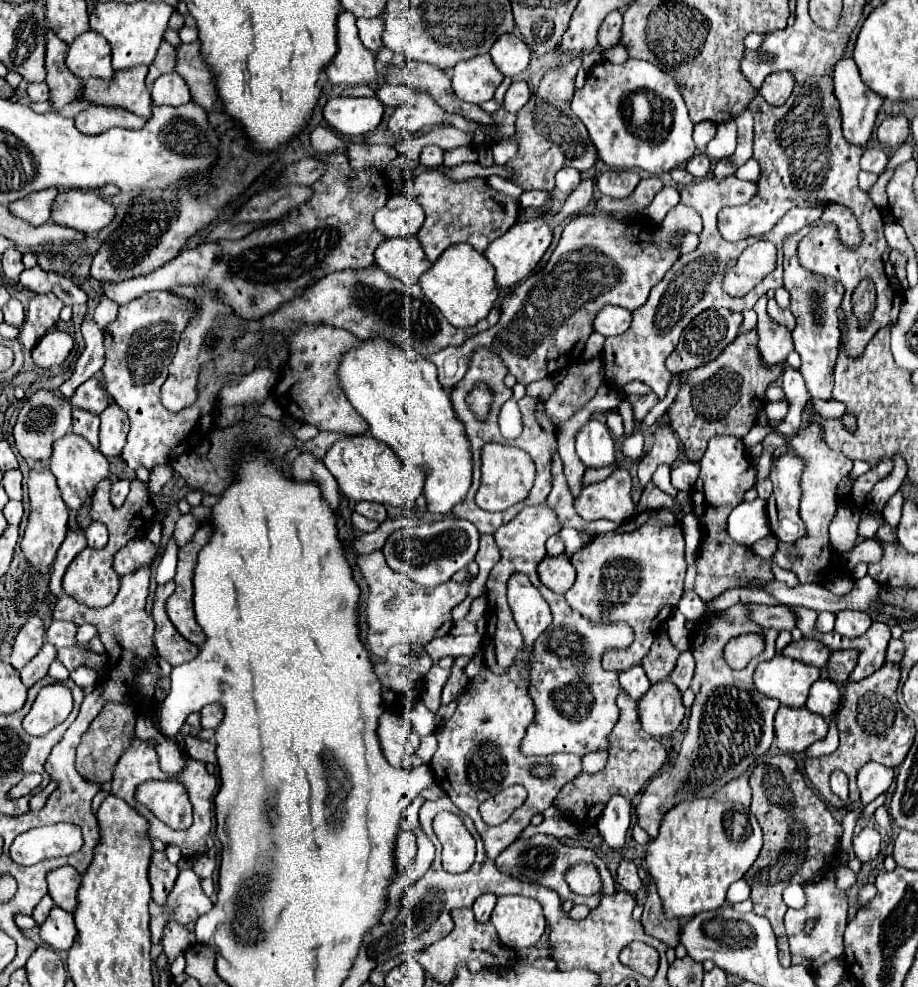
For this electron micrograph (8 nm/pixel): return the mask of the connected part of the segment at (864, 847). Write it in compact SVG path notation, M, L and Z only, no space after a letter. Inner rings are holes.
M864 827L858 837L852 841L854 855L860 863L870 863L880 851L880 833L874 827Z

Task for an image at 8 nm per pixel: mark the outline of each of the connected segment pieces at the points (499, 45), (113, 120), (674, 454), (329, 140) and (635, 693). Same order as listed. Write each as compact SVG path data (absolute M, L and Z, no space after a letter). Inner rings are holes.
M504 33L490 49L494 65L500 69L502 75L514 77L526 71L530 63L530 49L524 45L518 33Z
M90 105L76 117L76 129L86 135L100 135L114 127L142 129L142 125L146 125L146 119L142 119L130 111L108 109L108 107L100 107L100 105Z
M660 427L656 431L654 447L652 451L638 463L638 481L640 487L644 489L652 478L652 473L656 471L658 465L674 465L680 459L680 445L672 431L668 427Z
M317 126L310 136L311 144L315 151L319 153L329 153L338 149L344 149L345 143L333 131L326 127Z
M632 665L630 669L624 669L624 671L618 671L618 679L620 679L620 687L632 697L632 699L640 699L648 687L650 687L650 681L642 669L642 665Z

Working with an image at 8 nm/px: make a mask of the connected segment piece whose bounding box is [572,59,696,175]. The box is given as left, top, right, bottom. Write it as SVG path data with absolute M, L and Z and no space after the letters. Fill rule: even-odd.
M628 59L620 65L616 63L598 63L588 71L588 79L584 83L582 89L578 89L574 93L572 99L572 111L582 119L582 123L586 125L590 139L594 141L596 149L598 149L598 157L610 165L612 169L644 169L648 173L664 173L670 171L674 167L680 167L684 161L688 161L694 151L696 151L696 143L692 139L692 131L694 131L694 123L690 121L688 109L684 105L682 95L676 89L676 83L670 75L664 75L656 65L642 61L642 59ZM636 65L642 65L636 71ZM636 85L640 91L654 91L656 97L660 99L668 99L674 107L674 123L672 129L668 133L668 137L664 141L650 141L650 139L640 139L634 133L628 131L628 127L624 125L622 119L622 103L624 99L636 91Z

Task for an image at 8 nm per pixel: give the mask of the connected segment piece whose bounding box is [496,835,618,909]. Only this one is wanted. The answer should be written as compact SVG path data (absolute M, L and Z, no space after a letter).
M534 835L530 839L518 839L514 841L510 847L506 847L498 857L496 857L496 867L512 877L518 877L522 881L532 881L532 883L540 883L540 885L546 885L550 889L558 889L560 897L562 899L572 899L574 903L584 903L588 905L590 909L596 909L600 905L600 897L594 895L594 897L584 897L584 895L576 895L572 893L570 889L562 889L562 873L572 865L572 863L578 863L578 861L594 861L594 865L598 867L600 871L600 877L602 877L602 883L604 883L604 893L610 895L610 893L616 893L616 883L606 867L606 863L588 847L572 847L572 845L562 845L560 839L552 837L552 835Z

